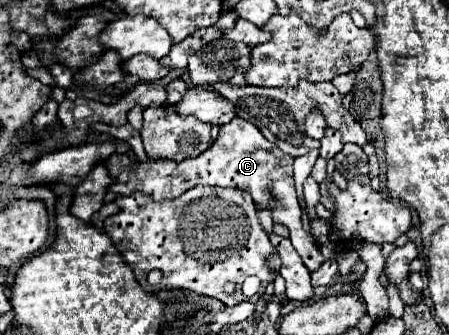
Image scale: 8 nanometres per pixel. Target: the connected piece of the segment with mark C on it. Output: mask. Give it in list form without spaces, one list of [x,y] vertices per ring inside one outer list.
[[[234,117],[228,125],[220,127],[216,141],[200,157],[176,163],[176,161],[132,161],[126,153],[112,153],[104,165],[108,169],[108,175],[112,177],[112,185],[108,189],[122,195],[142,191],[142,193],[152,193],[156,201],[164,201],[164,199],[176,199],[184,191],[196,185],[236,187],[236,189],[250,191],[254,205],[258,209],[270,209],[274,215],[274,221],[286,223],[286,227],[290,229],[292,245],[296,247],[304,265],[310,271],[314,271],[322,265],[324,259],[318,251],[314,237],[306,233],[300,223],[302,211],[294,193],[292,161],[294,159],[286,155],[280,147],[270,143],[256,125],[252,125],[246,119]]]

